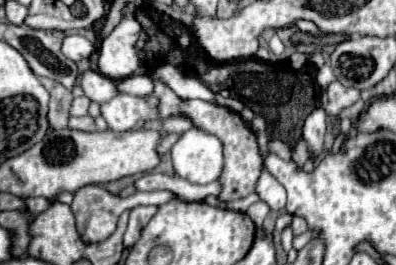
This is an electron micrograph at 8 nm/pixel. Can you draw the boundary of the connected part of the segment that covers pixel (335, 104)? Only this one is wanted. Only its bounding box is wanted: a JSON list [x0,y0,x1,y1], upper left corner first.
[325,82,359,118]

